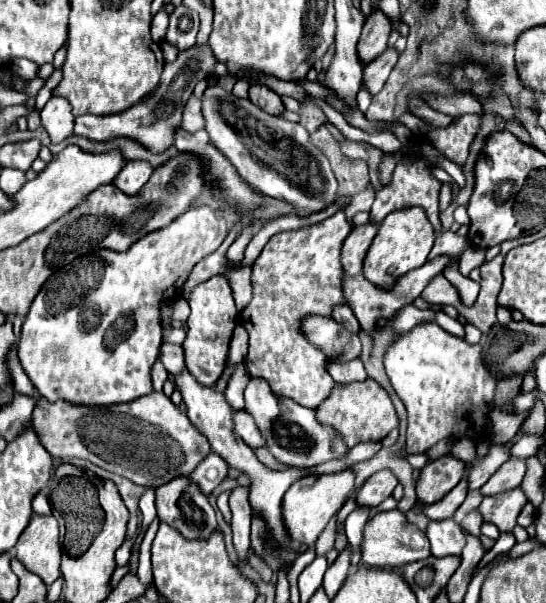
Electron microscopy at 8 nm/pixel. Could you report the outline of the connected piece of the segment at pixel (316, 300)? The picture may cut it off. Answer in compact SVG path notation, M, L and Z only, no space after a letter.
M337 211L317 225L275 233L253 263L253 299L239 315L241 325L249 333L249 355L245 359L249 375L267 379L273 393L291 397L309 409L319 407L335 381L325 371L325 355L303 337L301 319L315 313L331 315L333 305L345 303L339 255L349 231L351 225L345 213Z

